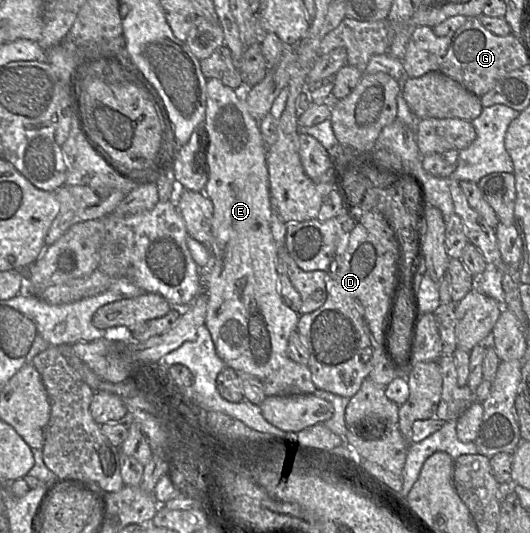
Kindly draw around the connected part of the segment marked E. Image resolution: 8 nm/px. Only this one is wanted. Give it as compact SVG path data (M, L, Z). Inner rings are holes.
M216 78L206 82L206 113L203 126L209 137L202 168L202 173L207 174L203 193L213 204L210 262L205 267L200 267L205 269L205 326L210 332L217 355L227 367L264 380L282 364L286 356L288 338L296 331L300 316L284 303L279 293L277 248L270 228L273 208L267 166L268 146L260 131L259 122L249 113L242 95Z

